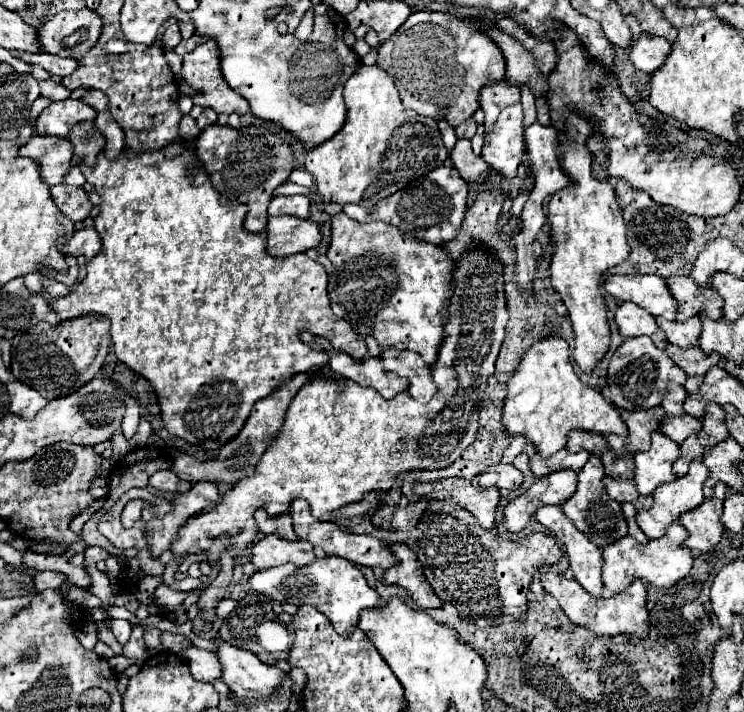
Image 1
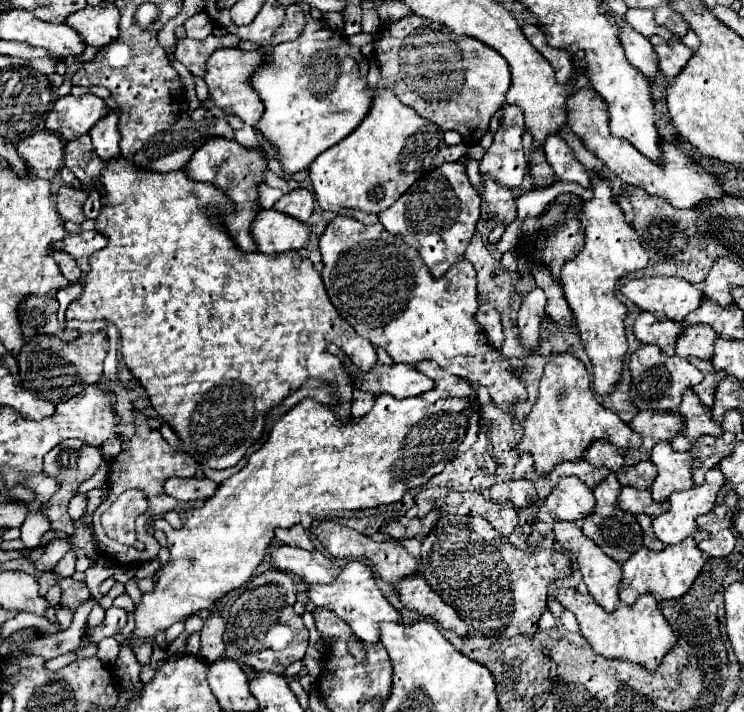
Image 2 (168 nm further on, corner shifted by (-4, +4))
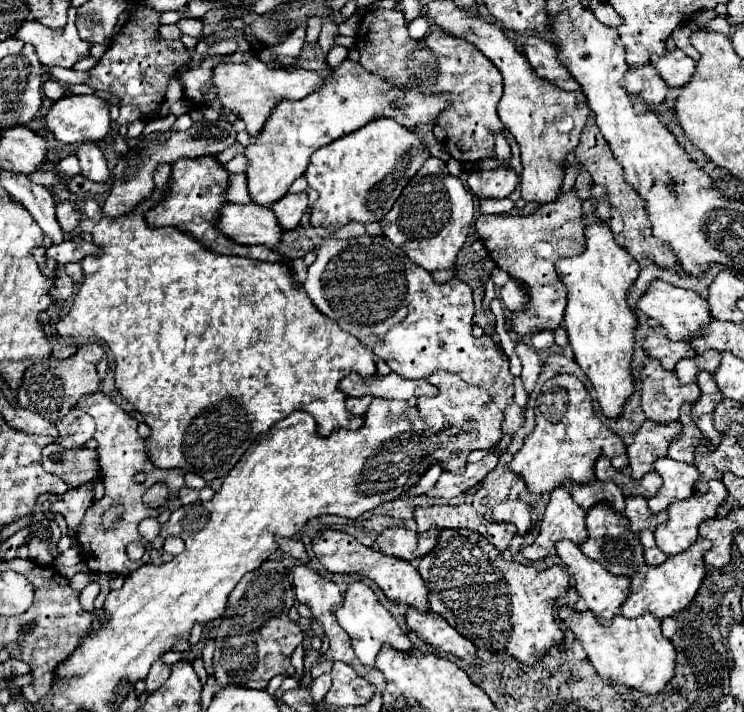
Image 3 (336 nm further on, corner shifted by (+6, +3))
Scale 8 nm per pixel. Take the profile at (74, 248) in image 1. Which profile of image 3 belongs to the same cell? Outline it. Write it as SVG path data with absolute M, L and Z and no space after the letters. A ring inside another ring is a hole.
M66 240L66 242L62 242L58 246L50 246L46 250L48 258L54 258L60 266L64 266L68 262L80 262L84 256L98 254L98 252L100 252L100 248L94 242L86 242L86 240L82 240L82 242Z

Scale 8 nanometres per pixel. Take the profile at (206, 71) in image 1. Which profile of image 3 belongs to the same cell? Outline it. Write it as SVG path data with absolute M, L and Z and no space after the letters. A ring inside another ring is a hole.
M252 58L246 64L224 64L224 62L220 62L214 68L212 78L214 78L214 86L218 88L218 98L224 106L224 110L238 114L244 120L246 130L252 136L258 136L262 132L266 118L270 118L270 110L274 110L274 106L280 100L302 100L308 94L312 94L314 90L318 90L318 86L322 86L322 82L324 82L316 72L302 70L302 68L294 70L294 72L288 72L286 68L270 70L258 58Z

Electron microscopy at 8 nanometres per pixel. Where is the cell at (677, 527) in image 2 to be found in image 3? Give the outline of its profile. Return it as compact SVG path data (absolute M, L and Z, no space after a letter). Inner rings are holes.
M712 480L708 494L696 494L688 500L678 500L668 508L670 520L656 528L656 546L668 556L688 550L698 540L698 526L708 518L716 518L718 506L728 500L728 490L722 480Z

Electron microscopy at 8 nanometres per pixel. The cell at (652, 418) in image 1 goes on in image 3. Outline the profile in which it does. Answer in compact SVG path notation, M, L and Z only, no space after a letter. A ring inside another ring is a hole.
M646 420L640 432L634 436L634 442L628 446L630 458L630 472L634 480L644 478L644 474L654 470L654 458L666 456L668 444L680 434L680 422L658 424Z

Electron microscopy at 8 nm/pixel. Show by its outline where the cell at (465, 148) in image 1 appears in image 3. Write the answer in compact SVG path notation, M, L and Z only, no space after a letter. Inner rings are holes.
M576 190L560 194L556 202L542 204L528 216L480 216L476 220L476 230L494 264L500 270L508 272L510 278L526 286L526 306L518 312L508 314L512 332L516 332L518 336L532 336L542 330L560 328L566 306L566 288L556 276L554 262L556 258L582 254L582 250L586 248L582 200L578 198Z

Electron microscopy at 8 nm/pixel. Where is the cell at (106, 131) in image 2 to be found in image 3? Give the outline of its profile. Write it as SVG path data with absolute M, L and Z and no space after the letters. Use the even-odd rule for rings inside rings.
M86 142L78 148L76 152L78 160L80 160L80 168L82 168L82 176L92 180L92 182L106 182L110 176L108 164L104 154L100 152L100 148L94 142Z

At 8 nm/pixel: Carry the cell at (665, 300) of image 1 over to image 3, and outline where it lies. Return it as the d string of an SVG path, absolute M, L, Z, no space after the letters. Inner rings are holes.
M654 280L650 284L648 292L638 302L638 308L646 316L658 320L668 330L668 336L672 340L686 340L688 342L694 336L704 334L704 328L712 322L712 316L710 316L710 310L708 310L708 302L702 296L698 296L692 290L684 290L684 288L672 286L672 284L662 282L662 280Z

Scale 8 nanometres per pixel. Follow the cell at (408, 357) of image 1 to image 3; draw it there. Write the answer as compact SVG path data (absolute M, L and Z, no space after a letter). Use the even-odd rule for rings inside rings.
M440 370L432 374L428 382L434 384L440 392L436 398L418 398L416 408L438 438L434 448L434 464L438 464L446 472L462 474L470 452L490 450L502 440L502 412L498 410L498 406L494 406L486 390L462 382L456 374Z

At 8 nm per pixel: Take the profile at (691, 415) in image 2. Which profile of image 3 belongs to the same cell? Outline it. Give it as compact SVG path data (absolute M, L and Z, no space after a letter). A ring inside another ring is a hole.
M684 404L680 410L680 424L682 434L674 438L674 442L668 448L668 456L678 462L694 464L694 450L696 446L710 446L710 442L702 436L698 426L694 426L694 420L690 416L690 404Z

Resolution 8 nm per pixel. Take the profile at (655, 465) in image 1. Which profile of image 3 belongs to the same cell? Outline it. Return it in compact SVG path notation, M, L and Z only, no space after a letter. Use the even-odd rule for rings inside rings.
M658 458L654 468L664 480L660 492L648 500L648 506L654 514L668 510L668 506L676 500L694 496L694 482L698 480L698 468L694 464L676 462L672 458Z

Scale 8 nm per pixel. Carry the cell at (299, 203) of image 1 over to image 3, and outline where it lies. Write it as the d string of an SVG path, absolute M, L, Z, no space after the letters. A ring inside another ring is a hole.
M300 192L300 194L286 194L284 198L280 198L278 202L274 202L272 212L278 218L278 224L284 230L294 230L300 224L302 214L308 208L308 194Z

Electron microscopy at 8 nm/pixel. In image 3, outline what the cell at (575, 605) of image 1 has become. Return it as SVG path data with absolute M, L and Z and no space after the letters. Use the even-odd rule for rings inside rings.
M562 608L560 618L574 632L588 652L590 664L600 678L608 680L614 686L626 686L642 694L658 694L664 690L666 682L674 678L676 650L670 640L662 636L660 620L652 614L642 614L640 618L624 618L618 614L612 626L602 626L596 622L592 612L576 612L572 608Z

